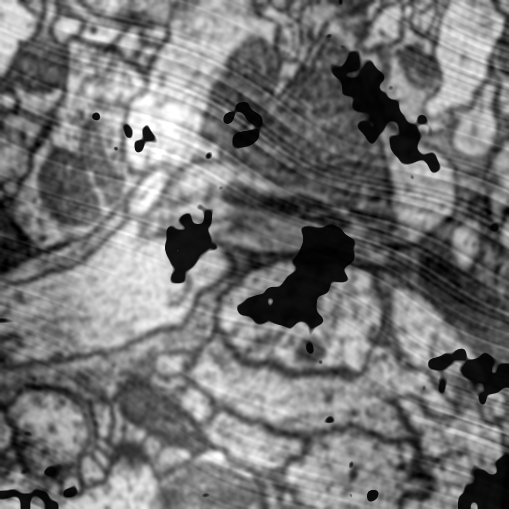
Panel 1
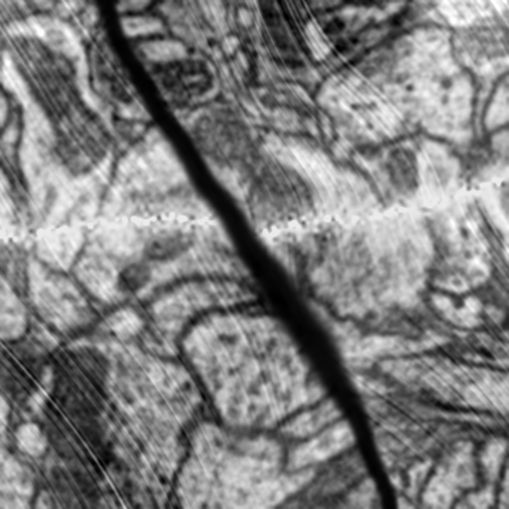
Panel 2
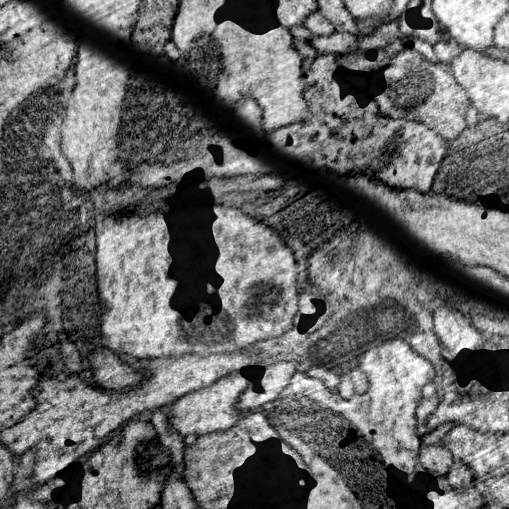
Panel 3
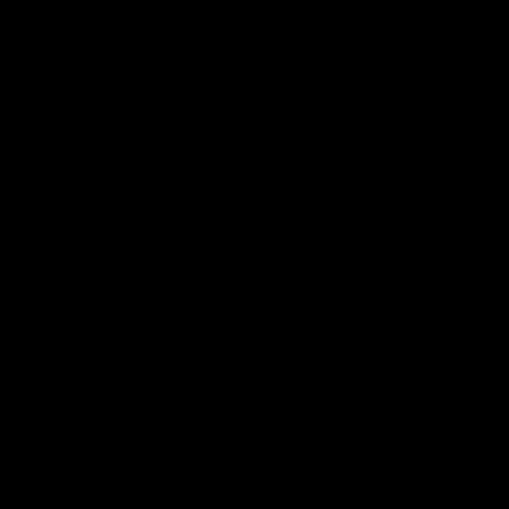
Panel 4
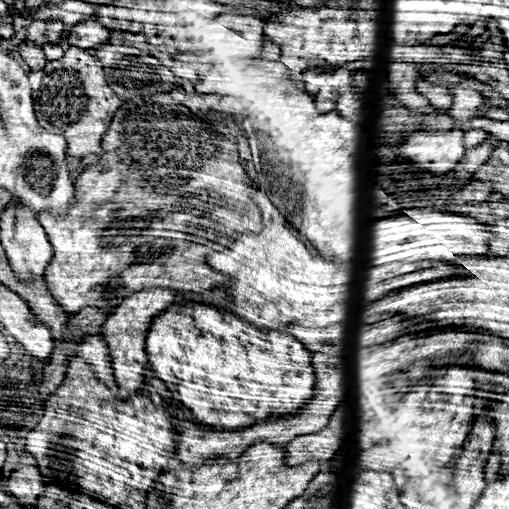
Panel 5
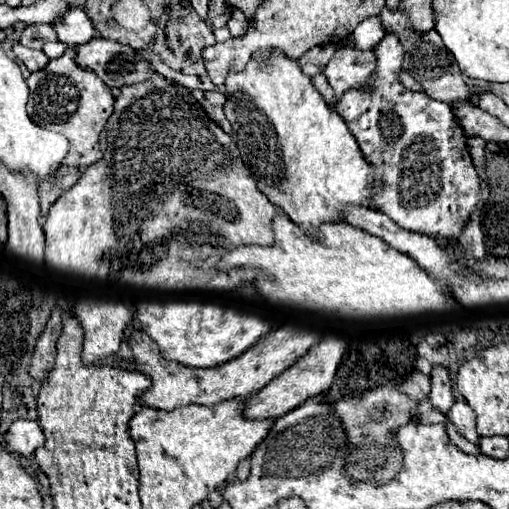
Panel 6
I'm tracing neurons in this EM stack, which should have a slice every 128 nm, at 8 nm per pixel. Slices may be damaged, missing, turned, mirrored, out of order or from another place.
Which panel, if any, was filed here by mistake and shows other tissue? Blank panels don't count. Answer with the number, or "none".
none

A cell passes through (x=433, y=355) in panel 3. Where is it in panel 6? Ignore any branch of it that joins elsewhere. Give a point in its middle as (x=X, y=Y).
(x=442, y=398)

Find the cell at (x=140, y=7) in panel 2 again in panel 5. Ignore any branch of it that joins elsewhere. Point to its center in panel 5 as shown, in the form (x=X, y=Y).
(x=73, y=11)

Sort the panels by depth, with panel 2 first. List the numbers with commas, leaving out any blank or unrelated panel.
2, 5, 6, 1, 3

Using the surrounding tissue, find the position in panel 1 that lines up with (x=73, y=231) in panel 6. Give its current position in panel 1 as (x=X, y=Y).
(x=428, y=182)

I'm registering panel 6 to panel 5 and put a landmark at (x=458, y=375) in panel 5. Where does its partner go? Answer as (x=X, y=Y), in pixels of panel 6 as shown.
(x=500, y=356)

